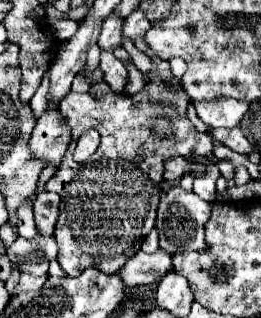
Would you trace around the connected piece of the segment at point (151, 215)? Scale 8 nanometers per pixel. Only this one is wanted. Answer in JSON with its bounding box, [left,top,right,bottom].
[47,59,213,277]

